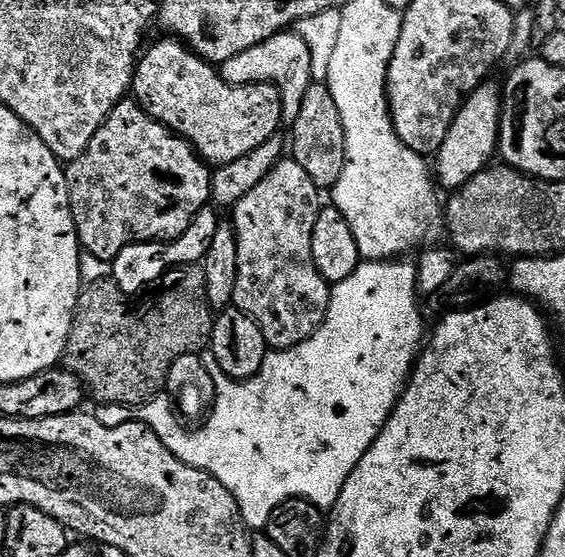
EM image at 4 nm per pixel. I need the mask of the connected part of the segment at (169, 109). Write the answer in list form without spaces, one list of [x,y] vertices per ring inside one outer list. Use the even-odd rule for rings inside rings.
[[[164,38],[168,40],[160,40],[152,49],[149,47],[147,51],[139,57],[136,74],[132,78],[132,87],[130,89],[131,95],[134,97],[137,104],[144,109],[145,112],[150,113],[155,120],[167,125],[173,132],[184,137],[197,153],[209,165],[219,166],[226,162],[234,162],[237,158],[246,158],[246,154],[250,154],[250,150],[254,150],[258,146],[262,146],[262,142],[273,139],[277,135],[276,132],[282,128],[282,121],[284,115],[282,114],[282,98],[280,97],[280,89],[272,82],[233,82],[231,79],[225,78],[213,65],[209,64],[203,56],[197,54],[183,39],[180,38]]]

